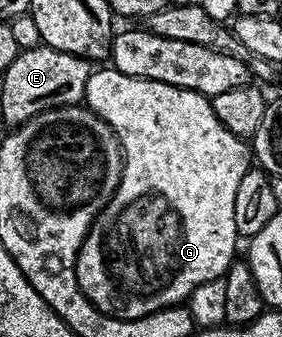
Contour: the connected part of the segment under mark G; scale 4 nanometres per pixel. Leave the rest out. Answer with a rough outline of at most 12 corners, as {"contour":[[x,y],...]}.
{"contour":[[93,69],[124,172],[76,253],[118,318],[237,257],[245,139],[205,95]]}

